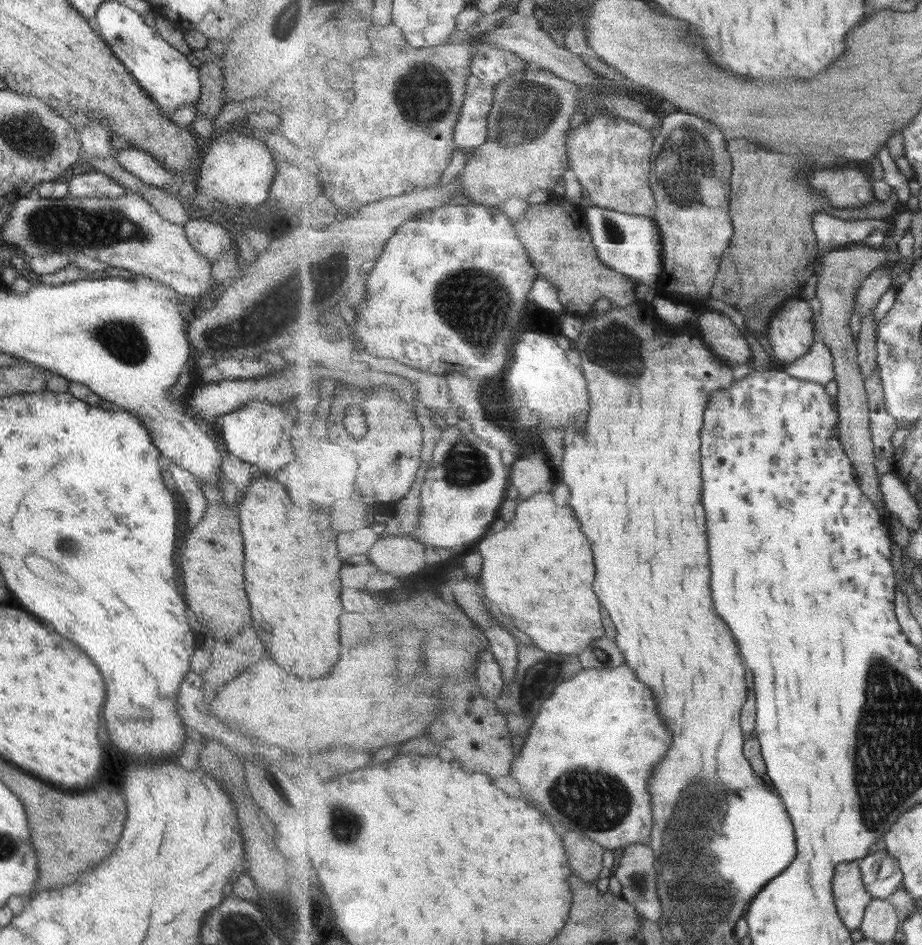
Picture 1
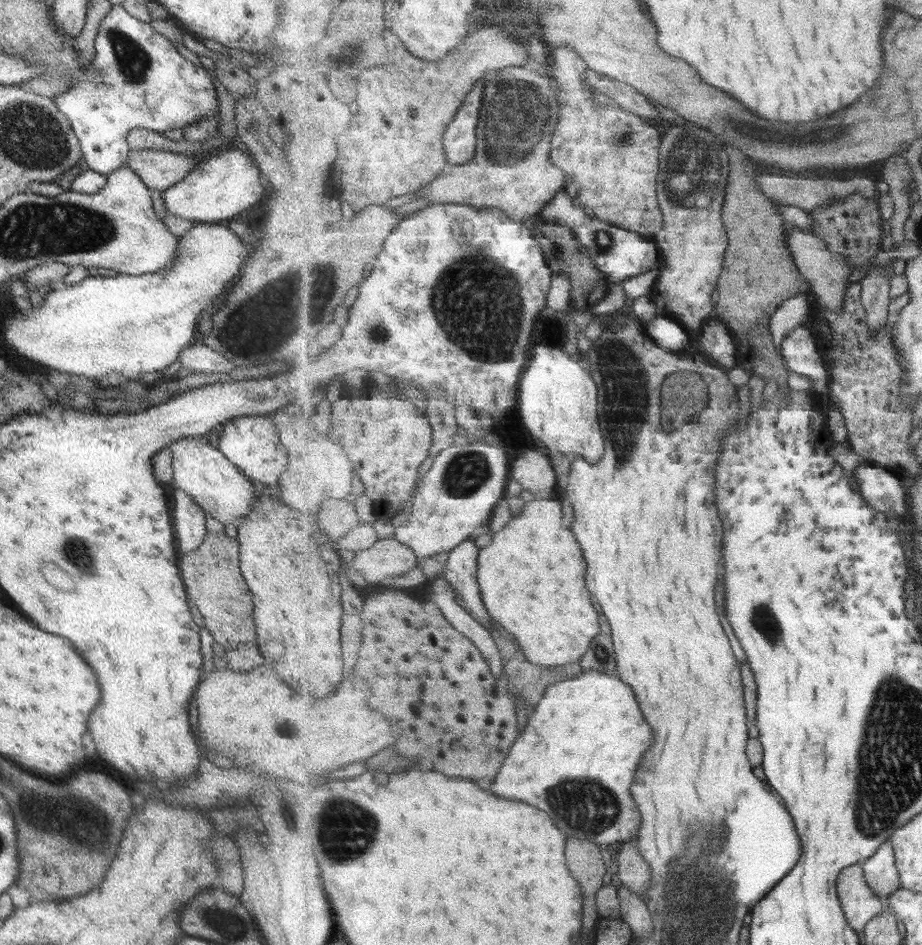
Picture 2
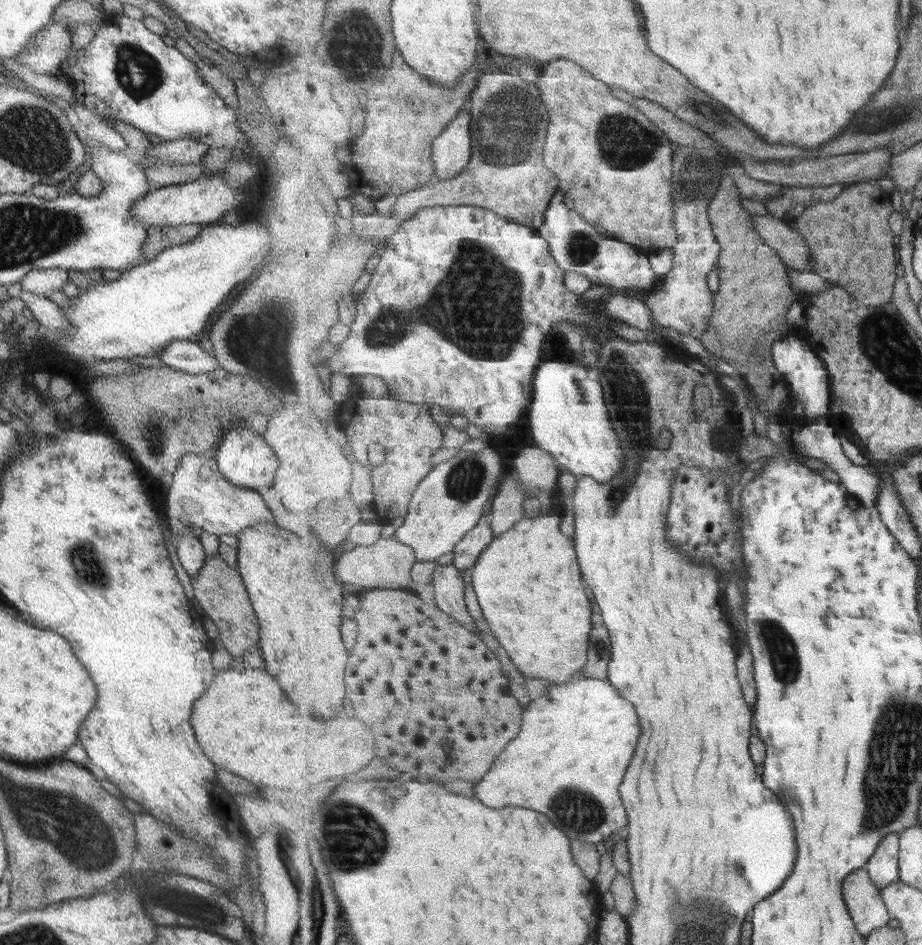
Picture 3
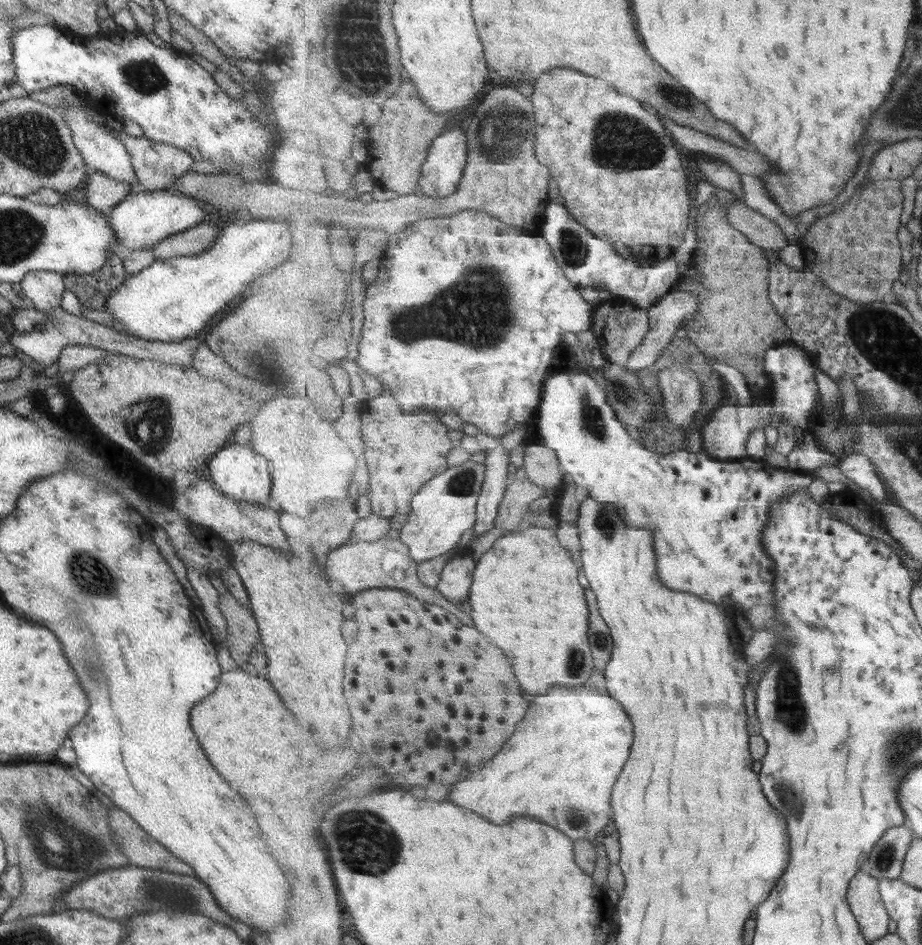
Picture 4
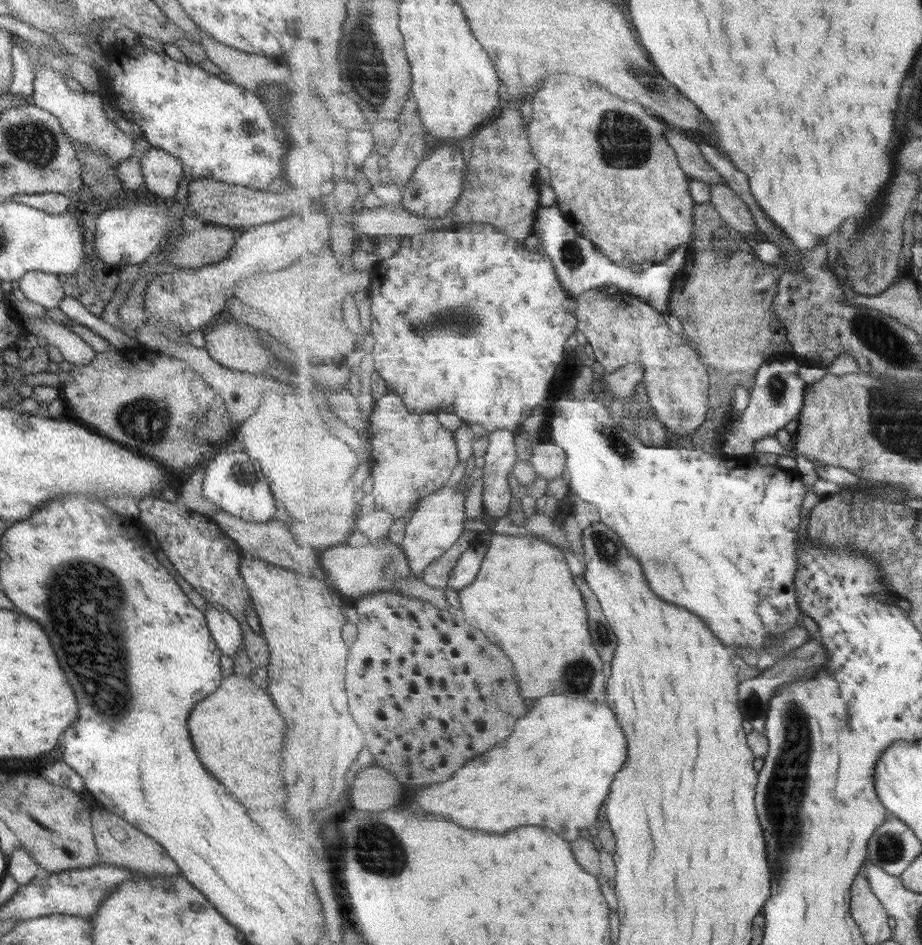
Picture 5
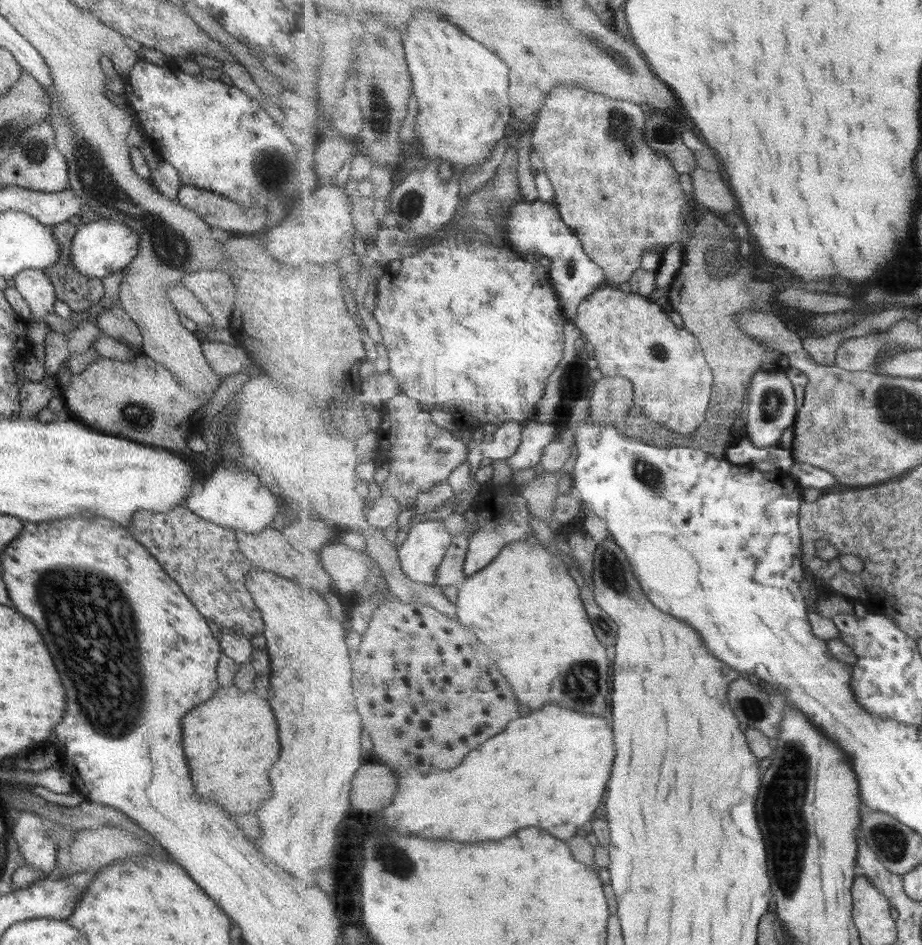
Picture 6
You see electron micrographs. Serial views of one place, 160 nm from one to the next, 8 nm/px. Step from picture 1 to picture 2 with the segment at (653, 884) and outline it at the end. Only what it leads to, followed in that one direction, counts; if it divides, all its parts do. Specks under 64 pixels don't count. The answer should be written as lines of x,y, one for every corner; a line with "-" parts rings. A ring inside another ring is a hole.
623,841
616,860
618,862
618,876
623,885
636,891
639,898
646,897
643,893
652,879
651,865
643,858
638,849
638,841

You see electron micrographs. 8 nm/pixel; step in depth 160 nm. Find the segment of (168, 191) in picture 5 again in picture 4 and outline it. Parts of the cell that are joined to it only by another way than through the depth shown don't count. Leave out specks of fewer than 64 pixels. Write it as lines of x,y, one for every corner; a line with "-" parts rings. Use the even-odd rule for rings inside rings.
114,133
130,156
136,182
145,191
172,190
176,180
193,164
191,156
170,144

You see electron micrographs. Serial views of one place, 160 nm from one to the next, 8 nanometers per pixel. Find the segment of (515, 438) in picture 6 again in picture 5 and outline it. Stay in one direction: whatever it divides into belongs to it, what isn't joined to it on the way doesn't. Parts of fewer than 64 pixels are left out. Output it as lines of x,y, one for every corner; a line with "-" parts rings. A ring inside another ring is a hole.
494,430
489,434
490,443
483,466
485,483
483,496
486,518
490,521
503,516
508,517
511,510
513,494
509,477
519,460
515,433
510,430

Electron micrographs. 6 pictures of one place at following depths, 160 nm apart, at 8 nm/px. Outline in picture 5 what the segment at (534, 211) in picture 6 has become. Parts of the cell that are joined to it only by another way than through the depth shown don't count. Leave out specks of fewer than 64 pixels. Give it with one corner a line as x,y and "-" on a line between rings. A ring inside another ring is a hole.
557,204
548,207
541,205
538,208
533,235
543,240
545,255
551,257
563,289
573,297
577,298
594,289
602,290
614,286
618,288
618,292
628,294
630,298
638,297
663,314
669,313
675,278
686,266
690,255
690,244
683,244
667,257
667,260
655,262
651,268
635,273
629,268
615,264
605,253
599,251
599,247
595,247
591,240
580,236
576,226
563,215

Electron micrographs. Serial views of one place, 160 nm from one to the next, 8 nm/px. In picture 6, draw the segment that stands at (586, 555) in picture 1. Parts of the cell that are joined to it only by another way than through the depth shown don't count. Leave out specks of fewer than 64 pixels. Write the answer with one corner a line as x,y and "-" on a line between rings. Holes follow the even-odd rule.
533,537
507,542
494,562
467,577
459,586
456,604
458,618
500,657
496,660
498,668
507,677
523,705
537,710
559,704
577,712
603,716
609,706
607,696
611,694
611,664
605,646
599,642
594,631
579,585
570,575
570,567
558,554
549,552

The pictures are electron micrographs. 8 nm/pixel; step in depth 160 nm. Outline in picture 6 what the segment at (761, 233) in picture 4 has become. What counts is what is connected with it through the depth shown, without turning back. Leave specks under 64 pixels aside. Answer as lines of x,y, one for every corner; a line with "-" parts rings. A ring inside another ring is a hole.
697,167
691,174
693,184
692,197
700,208
707,208
719,212
739,213
739,204
732,187
725,176
701,167

